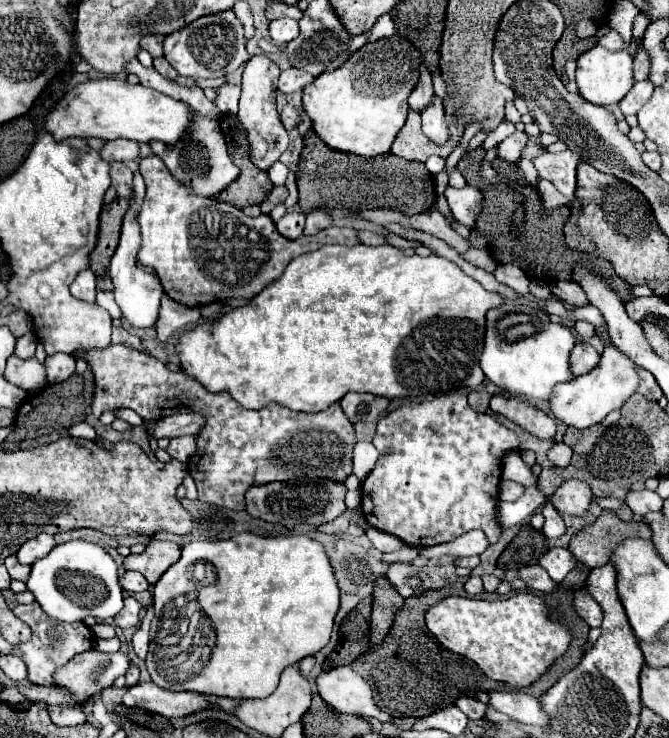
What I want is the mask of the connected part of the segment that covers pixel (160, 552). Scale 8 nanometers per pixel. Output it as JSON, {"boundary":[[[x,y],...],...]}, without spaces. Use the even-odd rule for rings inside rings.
{"boundary":[[[150,540],[142,554],[130,554],[124,558],[126,570],[136,570],[144,574],[150,584],[156,584],[158,578],[180,558],[180,546],[164,540]]]}

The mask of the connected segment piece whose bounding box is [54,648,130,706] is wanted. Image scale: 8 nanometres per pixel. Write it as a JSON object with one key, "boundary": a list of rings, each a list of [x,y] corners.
{"boundary":[[[88,650],[74,656],[64,668],[56,670],[56,688],[68,690],[78,706],[92,700],[96,692],[114,684],[114,680],[126,674],[130,658],[124,652],[104,654],[98,650]]]}

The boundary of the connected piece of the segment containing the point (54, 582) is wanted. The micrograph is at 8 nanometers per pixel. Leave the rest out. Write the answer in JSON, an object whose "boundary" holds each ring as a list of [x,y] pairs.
{"boundary":[[[86,540],[58,544],[46,558],[32,564],[26,586],[42,610],[54,620],[80,622],[88,616],[106,620],[116,616],[122,608],[122,588],[118,584],[116,562],[104,548]]]}

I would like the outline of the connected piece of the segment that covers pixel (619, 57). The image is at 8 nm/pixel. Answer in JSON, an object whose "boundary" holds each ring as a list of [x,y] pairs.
{"boundary":[[[594,46],[588,52],[584,52],[578,58],[578,68],[576,68],[576,84],[578,84],[578,94],[598,106],[610,106],[610,104],[618,104],[628,90],[634,86],[634,78],[632,78],[632,56],[626,50],[620,52],[610,52],[602,46]]]}

